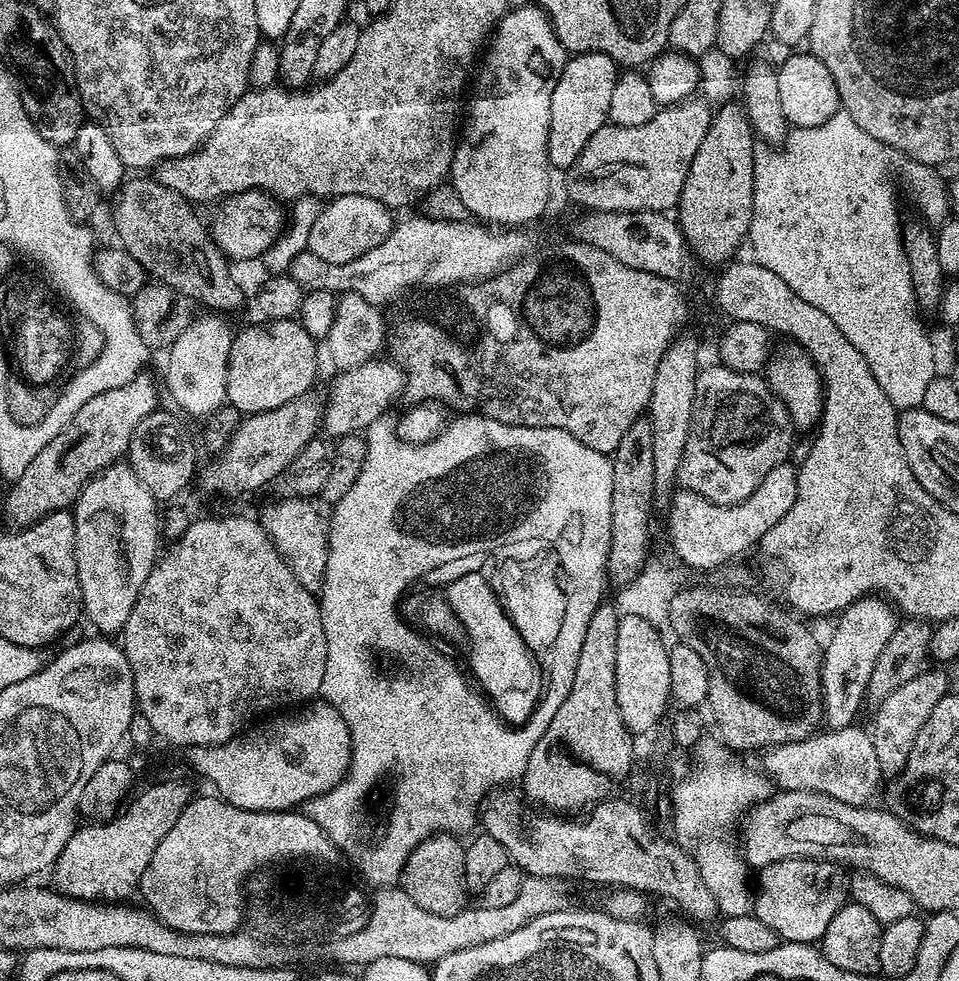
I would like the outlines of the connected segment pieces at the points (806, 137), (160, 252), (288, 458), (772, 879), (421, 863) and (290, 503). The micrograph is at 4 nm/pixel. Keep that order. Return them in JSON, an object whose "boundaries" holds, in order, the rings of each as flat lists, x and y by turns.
{"boundaries":[[[843,110,822,126,792,128,777,148,777,152,757,151,754,156,752,226,747,239,750,244,752,240,755,259,766,270,774,270,810,306,818,306,834,318,834,326,866,358,892,405,898,410,921,407,922,394,926,394,926,386,937,376,938,368,936,352,916,318,915,290,901,240,902,221,896,209,896,192,888,181,897,153,870,138]],[[140,174,137,180,125,179,115,193,116,209,112,224,123,248,144,268,153,281,171,285,183,296,205,304,216,314,236,312,244,304,244,292,232,277,233,265,212,240,212,233,196,217,193,205,182,194,162,186,154,178]],[[309,390,274,410,245,415,224,449,205,468,203,465,198,476,201,490,212,496,240,496,279,476,281,479,287,473,290,462,317,437,321,429,322,400,320,402,314,393]],[[783,860,759,869,758,876,760,885,754,888,754,915,766,922,766,926,777,932,784,942,815,945,823,941,830,918,834,918,834,914,838,914,840,907,849,899,845,869,831,860]],[[452,834,427,836,404,859,399,887,403,888,406,894,410,894,410,898,418,906,422,906,422,910,430,910,430,914,453,916,462,911,469,903,469,889,466,887,464,879,465,845,459,844,456,840,459,839]],[[286,496,277,504,265,506,262,523,272,544,280,551,280,556,286,560,298,582,304,589,316,594,323,589,328,565,328,542,325,523,311,504,309,499,303,497]]]}

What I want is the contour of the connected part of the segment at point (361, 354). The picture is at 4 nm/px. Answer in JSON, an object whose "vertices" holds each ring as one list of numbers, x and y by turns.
{"vertices":[[353,292,339,295,336,304,336,324,317,345,316,369,321,379,328,380,345,370,362,366,383,351,386,344,386,320,384,324,380,312,381,309,377,305,368,302,361,295]]}

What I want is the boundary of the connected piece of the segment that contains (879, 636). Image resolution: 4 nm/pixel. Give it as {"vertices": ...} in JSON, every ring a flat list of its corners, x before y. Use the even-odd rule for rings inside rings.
{"vertices":[[873,594,871,596,863,596,858,602,851,604,849,608,845,608,843,612,839,613,838,620,840,622,837,624,836,629,832,632,832,637,829,638,828,644,823,645,822,648,822,659,820,661,820,695,822,697,822,720,829,729,836,729,846,727,851,725,856,715,860,712,860,707,866,704,866,697,868,694,868,683,870,682,870,674,874,674,874,662,878,662,878,654,882,654,882,650,886,646,886,642,890,642,890,638,894,634,898,623,898,612,893,605,889,604,887,600]]}

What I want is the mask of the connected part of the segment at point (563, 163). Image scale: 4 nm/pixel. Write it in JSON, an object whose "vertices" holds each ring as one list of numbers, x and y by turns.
{"vertices":[[577,52,568,59,563,61,560,77,554,86,554,98,550,98,548,163,553,169,561,170,571,168,586,142,609,123,610,97,618,75,616,61,601,52]]}

